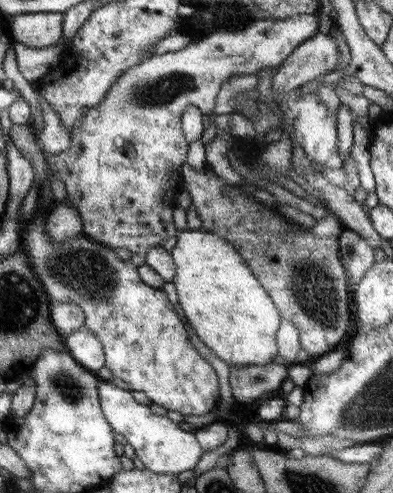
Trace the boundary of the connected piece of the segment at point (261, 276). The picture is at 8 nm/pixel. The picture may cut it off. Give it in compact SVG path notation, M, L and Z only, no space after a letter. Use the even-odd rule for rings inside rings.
M188 162L182 163L182 180L183 186L190 193L190 197L192 197L192 205L195 206L195 209L200 215L202 220L202 230L206 232L210 232L212 234L216 234L216 236L220 236L226 240L226 242L230 242L230 244L234 245L237 251L241 254L242 260L246 261L246 264L249 264L249 267L253 270L254 276L257 276L257 279L261 281L261 284L270 292L273 297L273 300L278 305L278 308L281 309L282 318L287 318L291 323L294 323L294 326L298 328L299 332L299 340L301 344L302 350L306 350L309 354L309 362L305 364L311 364L314 360L322 355L325 355L327 352L334 350L336 347L342 345L344 342L344 338L348 336L348 330L346 328L350 328L350 312L348 312L348 283L346 279L346 270L345 266L342 265L341 262L341 252L340 252L340 241L338 237L316 237L314 234L314 228L306 228L304 232L294 231L292 227L288 227L286 225L286 220L283 216L274 215L274 213L267 208L264 204L260 204L256 202L254 197L248 196L245 190L240 189L240 185L236 184L228 184L225 182L223 178L220 178L216 173L211 172L210 169L206 171L197 171L192 168Z

